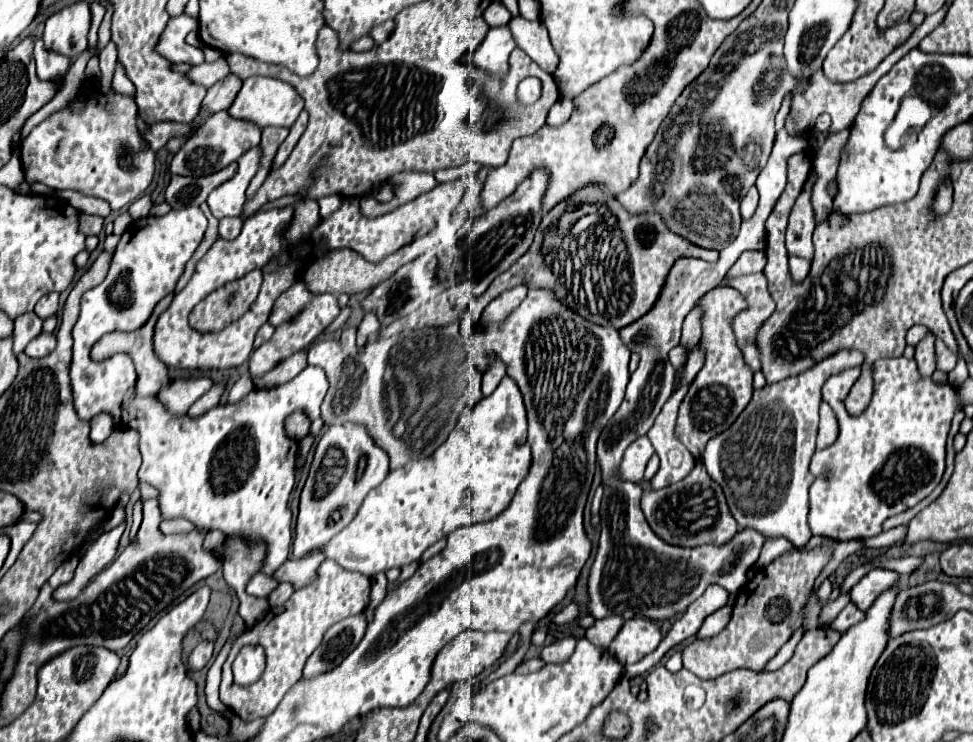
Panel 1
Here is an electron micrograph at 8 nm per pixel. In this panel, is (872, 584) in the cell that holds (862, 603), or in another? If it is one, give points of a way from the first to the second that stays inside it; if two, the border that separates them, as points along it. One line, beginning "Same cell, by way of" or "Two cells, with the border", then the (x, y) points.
Same cell, by way of (865, 595)

